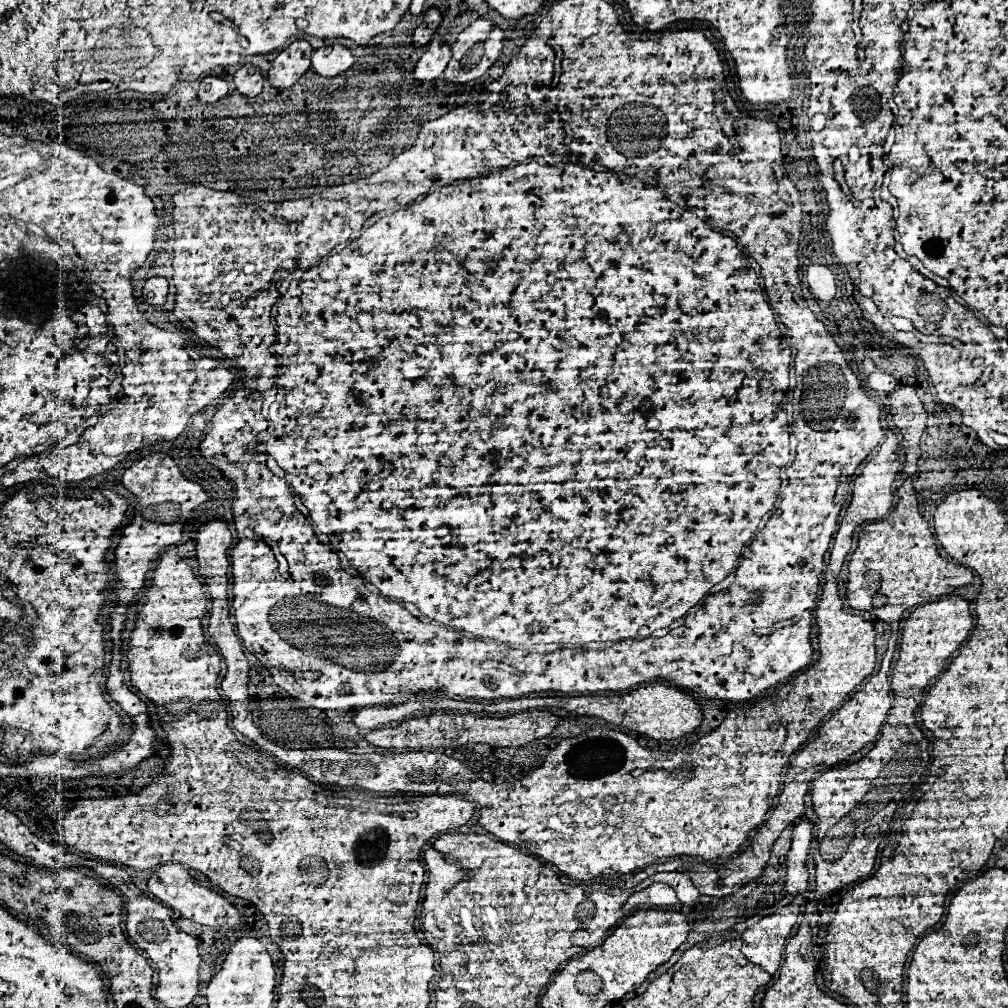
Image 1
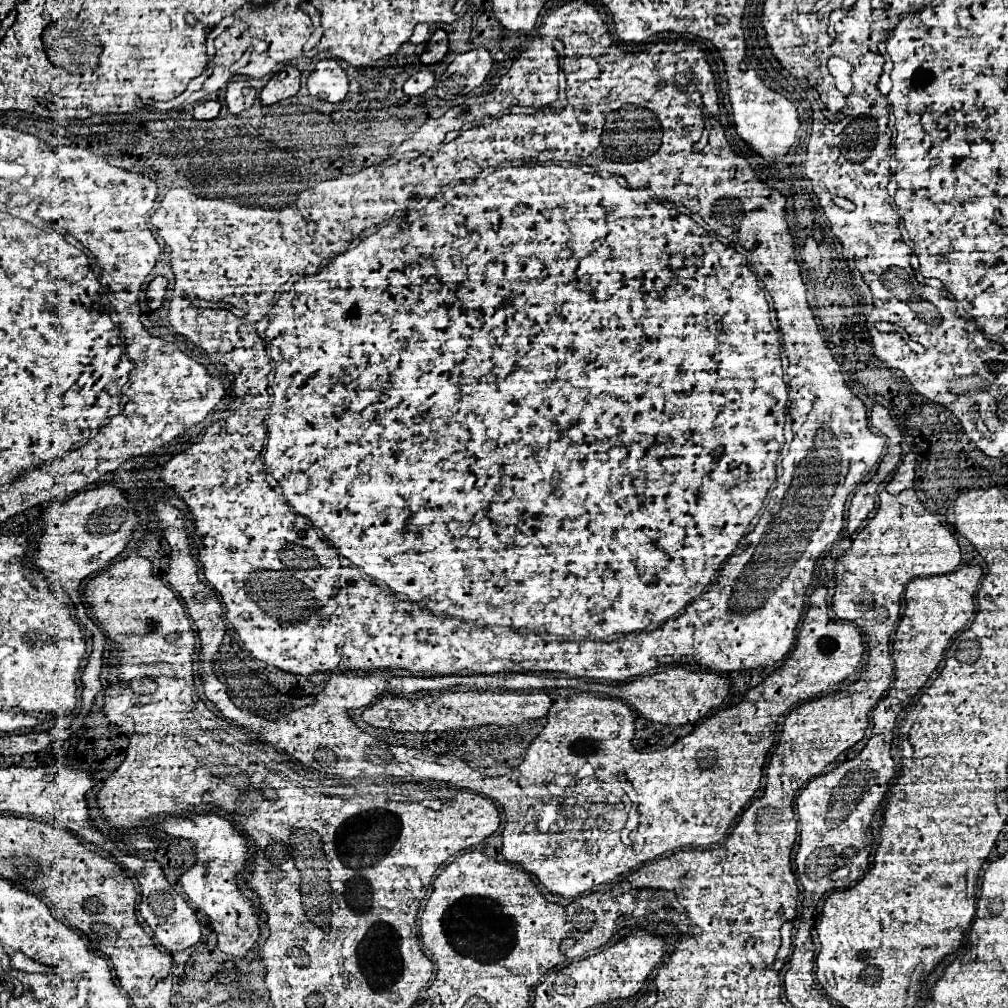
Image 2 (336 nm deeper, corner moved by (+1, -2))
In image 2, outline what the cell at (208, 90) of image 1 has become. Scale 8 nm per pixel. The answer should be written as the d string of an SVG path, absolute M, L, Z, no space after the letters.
M207 100L207 102L199 102L195 108L193 108L193 118L195 120L211 120L211 118L217 118L221 110L221 104L217 100Z

